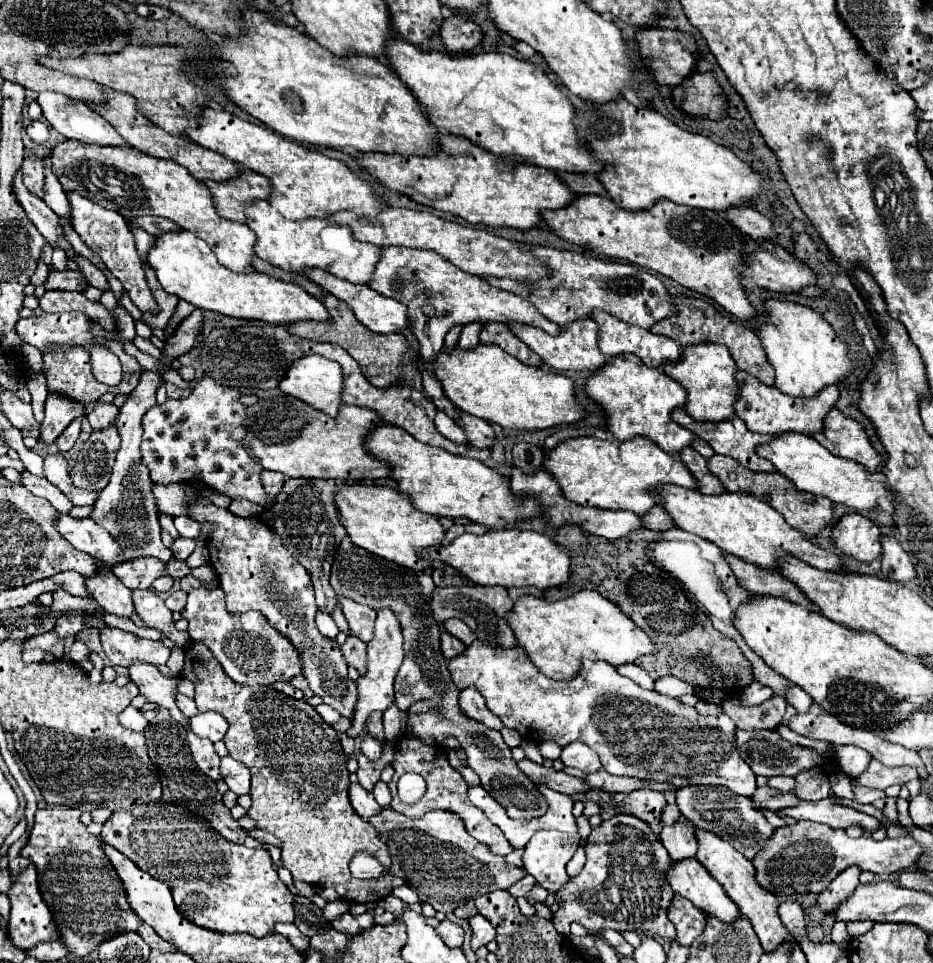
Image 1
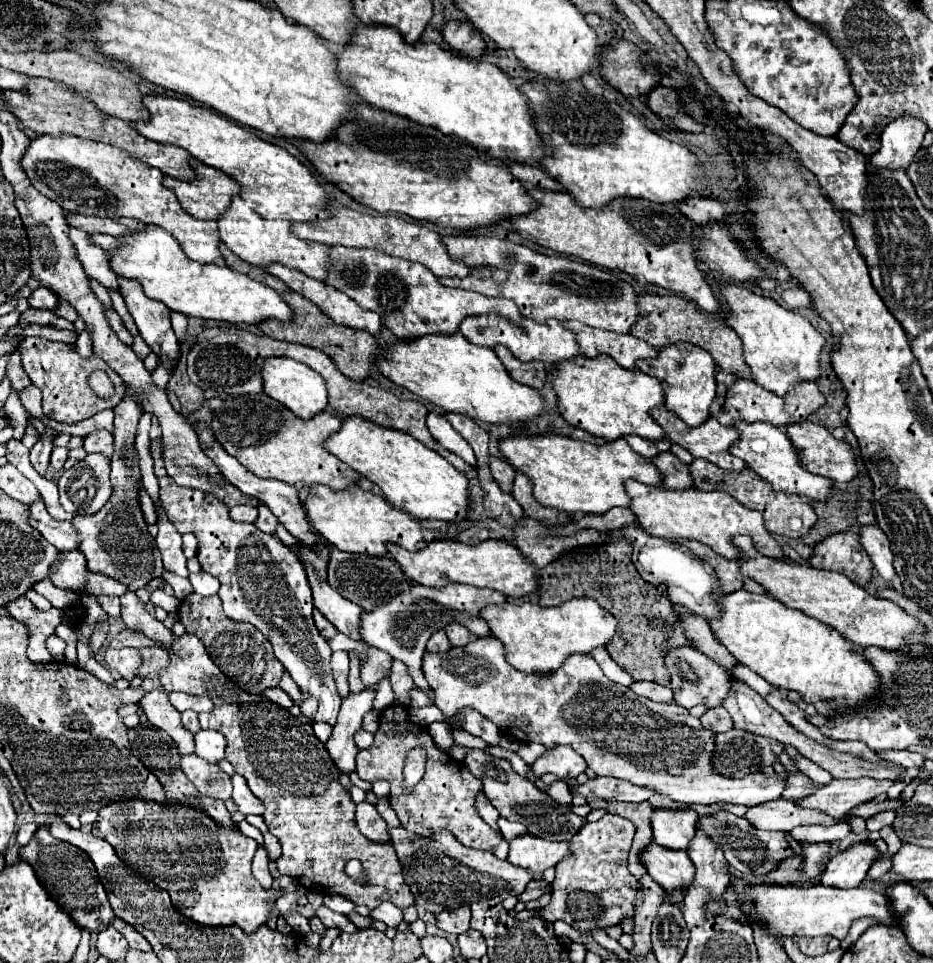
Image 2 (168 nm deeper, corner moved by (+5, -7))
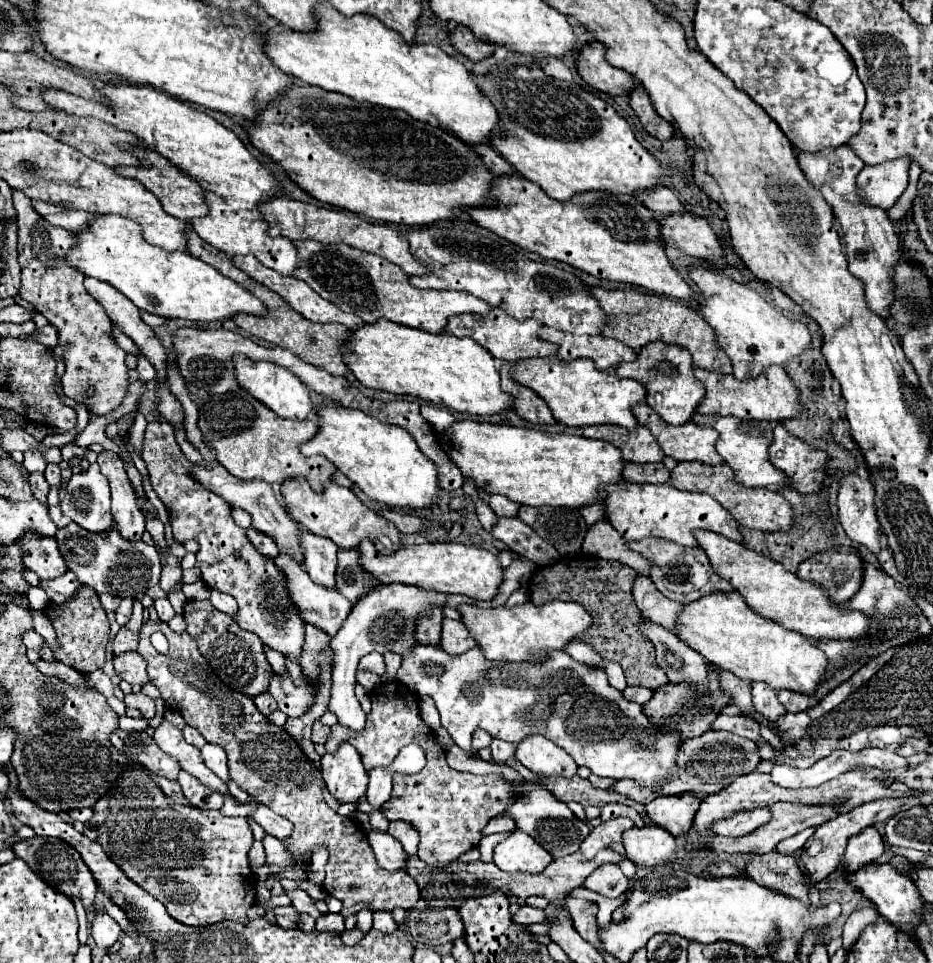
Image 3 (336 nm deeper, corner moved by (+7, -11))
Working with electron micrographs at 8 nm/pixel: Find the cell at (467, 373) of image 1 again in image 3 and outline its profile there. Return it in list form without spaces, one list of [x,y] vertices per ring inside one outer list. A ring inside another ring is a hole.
[[[376,321],[352,331],[344,361],[356,379],[372,389],[420,397],[428,403],[478,417],[498,415],[514,407],[514,397],[500,389],[500,373],[494,357],[470,337],[462,339],[448,333],[432,335],[390,321]]]

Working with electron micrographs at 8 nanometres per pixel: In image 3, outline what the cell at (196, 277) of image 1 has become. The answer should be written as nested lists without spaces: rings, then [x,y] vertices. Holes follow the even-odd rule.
[[[100,215],[88,231],[78,233],[78,247],[68,253],[68,259],[70,265],[82,269],[84,275],[114,285],[138,309],[154,315],[212,323],[232,319],[238,313],[258,317],[268,313],[262,301],[240,283],[218,273],[190,253],[168,253],[150,245],[142,237],[138,223],[118,215]]]

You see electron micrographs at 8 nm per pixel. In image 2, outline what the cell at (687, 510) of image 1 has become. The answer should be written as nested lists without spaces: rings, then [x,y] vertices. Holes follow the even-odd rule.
[[[630,479],[626,481],[624,487],[630,497],[630,511],[634,513],[638,527],[642,527],[652,537],[696,539],[708,545],[712,551],[720,553],[722,557],[738,559],[738,549],[732,545],[730,537],[748,535],[752,537],[752,543],[758,553],[772,559],[784,559],[780,545],[764,529],[764,519],[760,517],[760,513],[744,509],[744,505],[740,505],[734,497],[730,497],[724,491],[712,491],[712,493],[704,493],[698,489],[670,491],[670,489],[662,489],[660,485],[650,487],[650,485],[630,481]]]

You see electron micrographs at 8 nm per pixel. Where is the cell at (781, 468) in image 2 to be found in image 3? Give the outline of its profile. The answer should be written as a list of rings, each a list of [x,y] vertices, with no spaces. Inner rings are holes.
[[[692,415],[692,421],[698,425],[714,427],[720,433],[720,439],[716,441],[716,451],[720,457],[734,469],[736,481],[742,485],[748,485],[752,489],[756,487],[788,487],[790,477],[776,469],[770,463],[770,443],[772,443],[772,425],[766,421],[754,421],[754,419],[738,419],[738,417],[722,417],[722,415]]]

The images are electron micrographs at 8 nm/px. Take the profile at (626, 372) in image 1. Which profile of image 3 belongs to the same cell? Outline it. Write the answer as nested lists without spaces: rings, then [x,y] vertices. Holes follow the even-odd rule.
[[[526,359],[514,365],[512,377],[522,385],[534,389],[548,403],[554,419],[568,427],[618,425],[634,431],[638,427],[638,421],[632,413],[632,407],[646,399],[646,389],[640,381],[622,379],[616,373],[600,371],[590,359]]]

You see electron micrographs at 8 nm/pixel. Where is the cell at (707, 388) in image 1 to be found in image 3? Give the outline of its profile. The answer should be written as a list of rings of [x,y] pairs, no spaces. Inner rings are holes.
[[[648,343],[644,349],[640,349],[636,361],[618,365],[616,375],[642,381],[642,385],[648,391],[646,403],[662,417],[662,421],[666,421],[670,425],[688,423],[692,419],[692,415],[696,413],[698,403],[706,395],[706,389],[704,389],[702,381],[698,381],[694,377],[694,363],[692,363],[690,351],[682,349],[678,345]]]

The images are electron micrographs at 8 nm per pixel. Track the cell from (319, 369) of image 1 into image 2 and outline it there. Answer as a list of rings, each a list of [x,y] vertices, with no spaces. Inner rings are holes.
[[[268,357],[262,365],[262,381],[264,381],[264,393],[288,407],[296,417],[310,419],[324,411],[328,403],[326,385],[324,379],[318,373],[312,373],[312,369],[306,369],[306,365],[300,365],[298,361],[284,359],[284,357]]]

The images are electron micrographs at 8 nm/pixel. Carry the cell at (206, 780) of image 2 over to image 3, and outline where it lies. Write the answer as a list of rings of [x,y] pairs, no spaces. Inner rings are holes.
[[[180,771],[178,783],[180,783],[186,799],[198,809],[220,809],[224,803],[222,793],[214,793],[212,789],[206,789],[206,785],[202,785],[194,775],[190,775],[186,771]]]

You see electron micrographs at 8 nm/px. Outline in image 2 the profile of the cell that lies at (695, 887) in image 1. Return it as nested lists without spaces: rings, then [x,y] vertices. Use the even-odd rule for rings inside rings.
[[[654,841],[642,849],[640,863],[666,891],[672,891],[682,883],[692,883],[694,877],[694,865],[686,851],[664,849]]]

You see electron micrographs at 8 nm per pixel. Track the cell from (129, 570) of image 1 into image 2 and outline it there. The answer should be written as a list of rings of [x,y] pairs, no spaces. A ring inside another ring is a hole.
[[[88,573],[84,587],[86,587],[86,593],[96,595],[96,597],[100,597],[100,595],[118,595],[120,597],[128,591],[128,587],[124,587],[118,581],[104,577],[100,573]]]

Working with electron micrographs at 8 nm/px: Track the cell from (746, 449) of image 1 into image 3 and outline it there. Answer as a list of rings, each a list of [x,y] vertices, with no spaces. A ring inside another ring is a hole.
[[[634,405],[634,417],[640,425],[648,427],[658,439],[662,451],[676,461],[700,461],[704,465],[722,465],[722,457],[716,453],[718,431],[702,425],[684,423],[682,427],[672,427],[664,423],[658,413],[646,405]]]

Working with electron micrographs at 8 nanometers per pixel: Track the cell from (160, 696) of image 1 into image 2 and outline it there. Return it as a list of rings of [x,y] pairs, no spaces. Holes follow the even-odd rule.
[[[158,689],[156,691],[148,691],[146,697],[142,697],[140,705],[142,705],[144,715],[148,717],[148,721],[154,727],[166,731],[174,739],[180,755],[194,753],[194,735],[182,725],[180,713],[168,701],[168,693],[166,691],[158,691]]]

